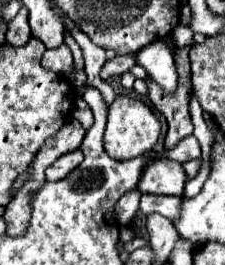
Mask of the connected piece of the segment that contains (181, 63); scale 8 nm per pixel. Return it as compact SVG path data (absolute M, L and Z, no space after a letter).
M165 37L167 45L171 45L171 53L175 53L175 65L179 69L179 89L175 93L163 93L151 77L145 77L149 85L149 99L151 103L165 115L167 119L167 135L165 135L165 149L173 149L183 137L193 133L191 113L189 113L189 95L191 95L191 67L189 67L189 45L177 47L171 37Z

